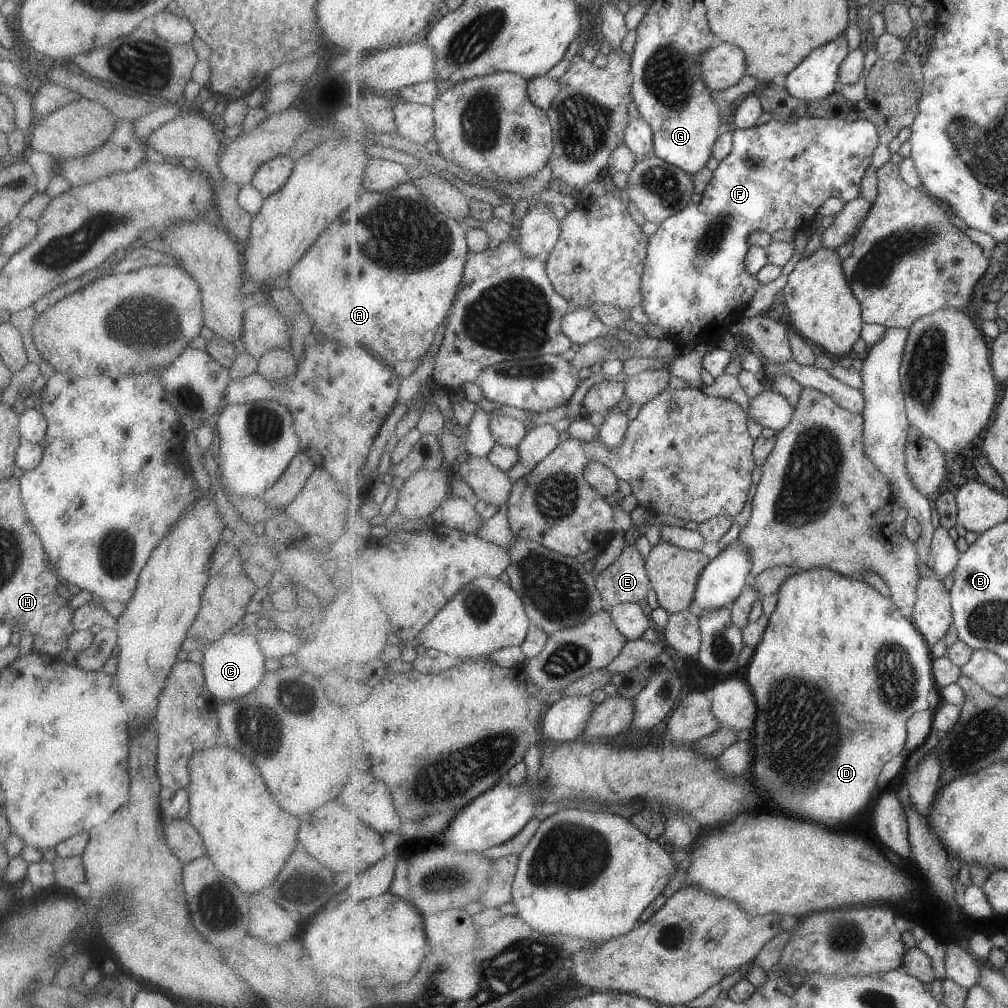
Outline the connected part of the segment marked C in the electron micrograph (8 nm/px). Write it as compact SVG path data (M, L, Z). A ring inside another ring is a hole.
M225 632L202 650L202 673L205 687L216 702L229 702L255 690L265 668L264 656L254 635Z

